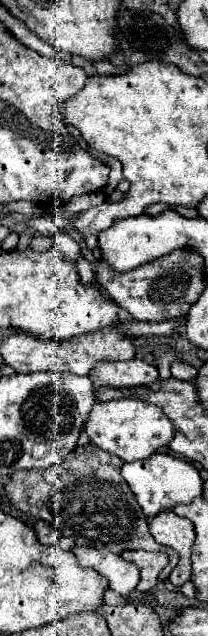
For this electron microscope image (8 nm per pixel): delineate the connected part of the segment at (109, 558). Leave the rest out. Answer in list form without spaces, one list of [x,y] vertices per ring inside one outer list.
[[[74,546],[72,552],[76,554],[80,566],[90,566],[100,576],[104,576],[110,582],[110,590],[114,590],[116,594],[126,596],[136,588],[138,584],[136,564],[122,560],[118,554],[88,548],[88,546]]]

